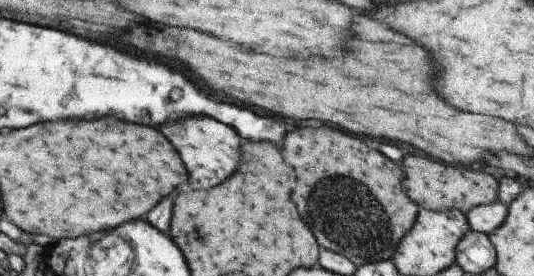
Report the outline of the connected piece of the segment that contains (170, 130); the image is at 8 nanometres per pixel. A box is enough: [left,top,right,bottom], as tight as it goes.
[160,118,242,188]

